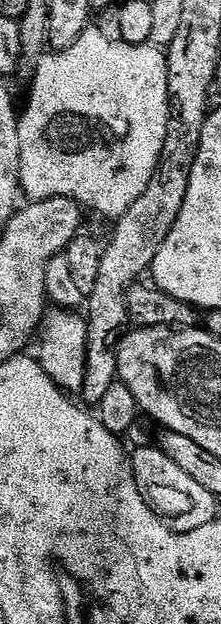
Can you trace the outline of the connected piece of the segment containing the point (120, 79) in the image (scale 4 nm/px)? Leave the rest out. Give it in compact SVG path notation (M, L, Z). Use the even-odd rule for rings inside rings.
M87 27L82 32L82 37L76 39L72 47L61 51L50 51L37 62L38 70L34 73L34 86L30 89L30 98L26 101L26 110L21 110L18 119L18 130L20 131L20 151L22 152L22 179L21 188L34 201L47 201L53 197L71 197L73 201L85 207L87 210L95 209L102 217L117 219L123 217L144 195L148 183L152 183L154 172L158 170L158 164L164 151L164 139L166 132L170 129L170 92L168 91L168 63L166 53L159 46L151 43L139 43L129 45L124 40L114 37L98 37L94 27Z

